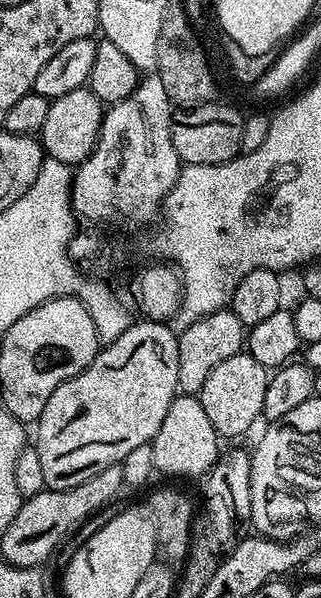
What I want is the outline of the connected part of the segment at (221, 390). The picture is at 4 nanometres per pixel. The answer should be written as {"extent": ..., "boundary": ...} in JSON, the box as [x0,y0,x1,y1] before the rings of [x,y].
{"extent":[198,353,269,436],"boundary":[[[247,353],[226,357],[226,361],[210,369],[210,377],[206,377],[206,385],[202,385],[198,398],[217,436],[244,435],[255,425],[256,418],[259,420],[264,414],[269,378],[269,368],[258,365],[258,361],[254,361],[254,357]]]}

